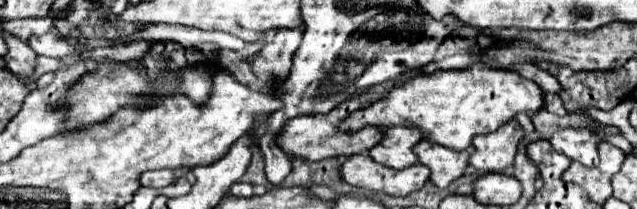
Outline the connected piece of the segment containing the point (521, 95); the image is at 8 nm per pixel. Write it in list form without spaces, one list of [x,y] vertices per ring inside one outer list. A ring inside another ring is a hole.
[[[476,62],[468,70],[436,70],[416,76],[396,86],[386,98],[372,106],[352,112],[340,126],[342,130],[360,130],[364,126],[420,128],[430,142],[438,142],[450,150],[466,150],[474,136],[498,130],[520,112],[532,116],[542,108],[544,92],[536,82],[522,78],[514,70],[494,70]]]

